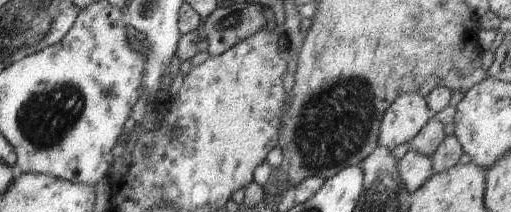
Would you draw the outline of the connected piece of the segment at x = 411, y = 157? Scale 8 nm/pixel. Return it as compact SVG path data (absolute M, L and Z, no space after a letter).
M411 150L398 160L398 169L401 180L410 194L425 184L434 174L432 158Z

